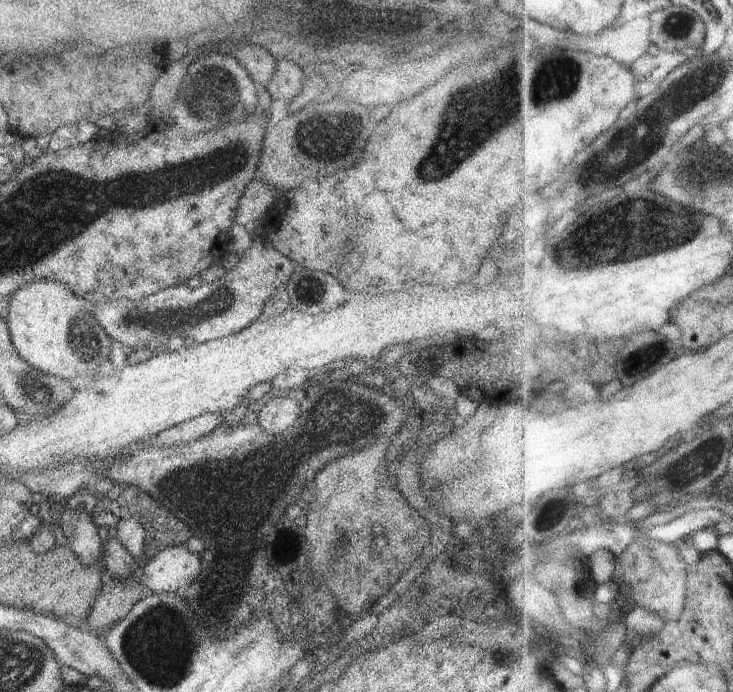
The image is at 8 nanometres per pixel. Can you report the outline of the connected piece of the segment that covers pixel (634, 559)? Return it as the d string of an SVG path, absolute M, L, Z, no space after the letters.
M638 537L634 540L618 558L614 558L618 574L614 572L614 580L626 578L634 592L636 592L636 600L638 604L658 612L660 616L668 618L668 620L678 620L684 612L684 606L689 604L689 568L690 564L686 562L686 558L682 560L682 547L672 546L670 542L659 541L648 537Z

